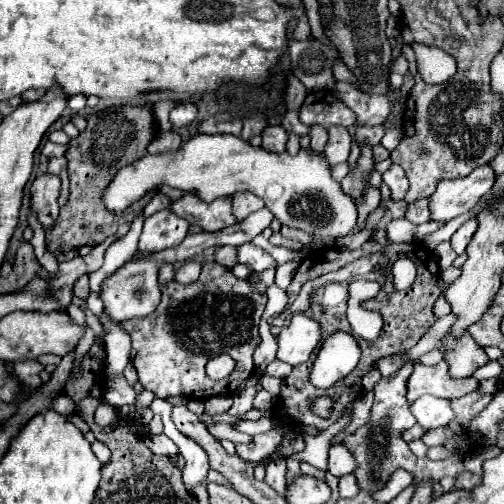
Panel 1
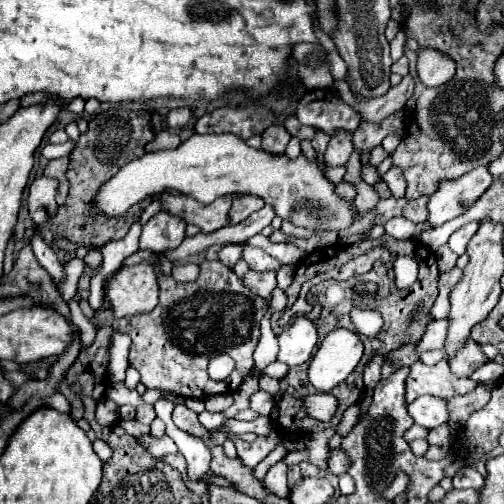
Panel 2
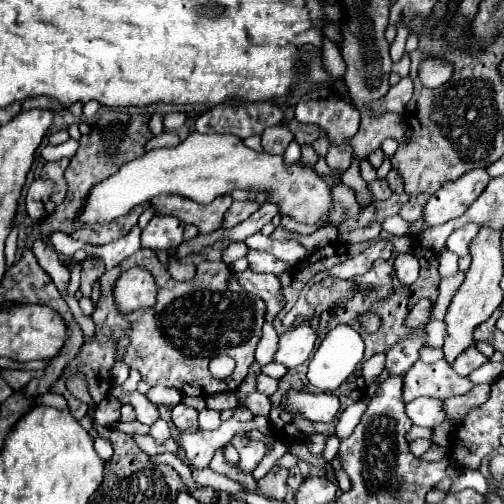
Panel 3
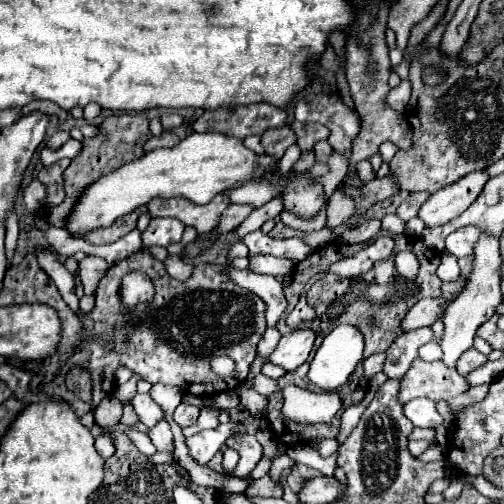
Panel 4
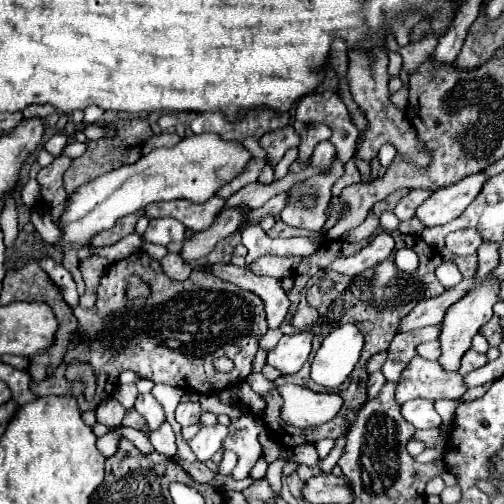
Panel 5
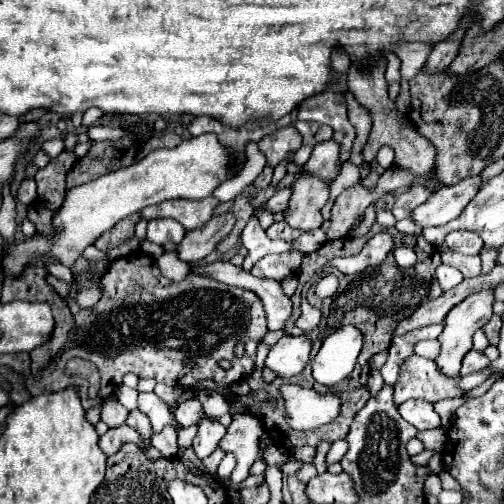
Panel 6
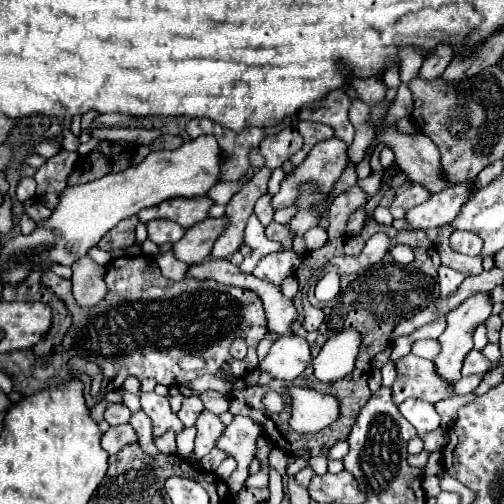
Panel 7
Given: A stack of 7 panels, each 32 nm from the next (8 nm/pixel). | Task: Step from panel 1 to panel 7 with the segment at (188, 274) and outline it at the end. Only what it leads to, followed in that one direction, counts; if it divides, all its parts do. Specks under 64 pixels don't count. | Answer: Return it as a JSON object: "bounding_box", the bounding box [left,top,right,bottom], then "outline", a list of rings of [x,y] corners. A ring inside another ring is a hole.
{"bounding_box":[156,252,190,280],"outline":[[[166,252],[166,254],[158,256],[158,258],[156,258],[156,264],[158,264],[158,268],[162,270],[162,274],[164,274],[166,278],[170,278],[170,280],[182,280],[182,278],[186,276],[188,268],[190,268],[188,264],[176,260],[176,256],[174,256],[172,252]]]}

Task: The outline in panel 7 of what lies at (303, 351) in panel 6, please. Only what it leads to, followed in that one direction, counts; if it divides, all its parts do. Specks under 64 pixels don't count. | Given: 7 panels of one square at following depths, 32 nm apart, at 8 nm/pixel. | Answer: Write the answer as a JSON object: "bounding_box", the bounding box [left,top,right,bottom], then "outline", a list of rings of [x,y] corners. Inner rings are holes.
{"bounding_box":[260,336,310,380],"outline":[[[284,336],[274,342],[268,356],[260,362],[260,370],[278,380],[294,380],[310,364],[310,346],[300,336]]]}

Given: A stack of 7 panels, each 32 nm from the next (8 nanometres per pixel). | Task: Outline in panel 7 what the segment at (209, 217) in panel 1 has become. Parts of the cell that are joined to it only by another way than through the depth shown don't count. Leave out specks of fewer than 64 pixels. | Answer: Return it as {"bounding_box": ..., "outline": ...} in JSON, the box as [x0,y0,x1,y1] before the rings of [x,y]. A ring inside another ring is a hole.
{"bounding_box":[138,196,214,228],"outline":[[[208,196],[202,198],[172,198],[164,200],[162,204],[156,204],[152,208],[144,208],[138,218],[142,222],[150,222],[156,218],[166,218],[166,220],[176,220],[182,224],[182,228],[192,228],[192,224],[198,224],[200,220],[208,218],[210,208],[214,202]]]}

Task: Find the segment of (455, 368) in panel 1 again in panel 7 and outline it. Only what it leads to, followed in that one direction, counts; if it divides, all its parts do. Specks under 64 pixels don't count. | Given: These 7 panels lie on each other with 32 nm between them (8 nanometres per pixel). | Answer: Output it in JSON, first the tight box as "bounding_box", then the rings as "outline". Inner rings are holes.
{"bounding_box":[462,350,492,376],"outline":[[[478,350],[468,352],[468,356],[464,358],[464,366],[462,366],[462,376],[468,374],[484,374],[492,368],[492,362]]]}

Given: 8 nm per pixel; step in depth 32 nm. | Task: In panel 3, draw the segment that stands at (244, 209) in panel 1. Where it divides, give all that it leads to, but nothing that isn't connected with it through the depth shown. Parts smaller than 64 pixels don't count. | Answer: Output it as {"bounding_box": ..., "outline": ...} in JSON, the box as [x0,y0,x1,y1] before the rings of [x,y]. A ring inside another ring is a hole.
{"bounding_box":[224,200,262,228],"outline":[[[242,200],[242,202],[232,202],[232,206],[230,206],[230,210],[226,212],[226,216],[224,216],[224,228],[230,228],[230,226],[236,226],[236,224],[240,224],[240,222],[244,222],[252,212],[256,212],[258,208],[260,208],[262,204],[260,202],[256,202],[256,200]]]}

